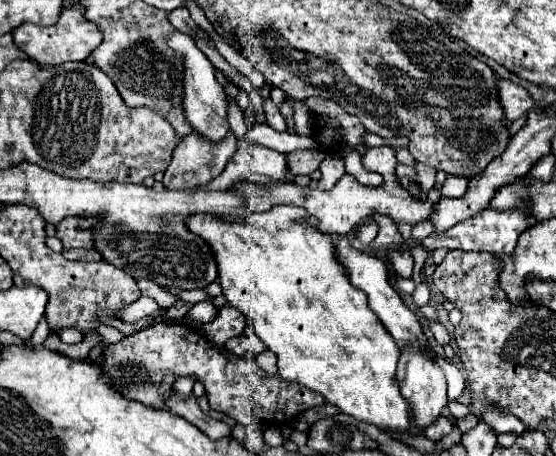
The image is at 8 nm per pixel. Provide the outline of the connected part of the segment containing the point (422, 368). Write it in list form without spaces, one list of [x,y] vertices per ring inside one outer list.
[[[413,344],[401,352],[399,366],[397,366],[397,382],[399,382],[403,398],[407,398],[407,404],[411,408],[415,428],[419,428],[419,430],[425,430],[427,426],[431,426],[441,416],[441,410],[449,402],[443,370],[439,370],[439,366],[435,366],[433,358],[417,344]]]

